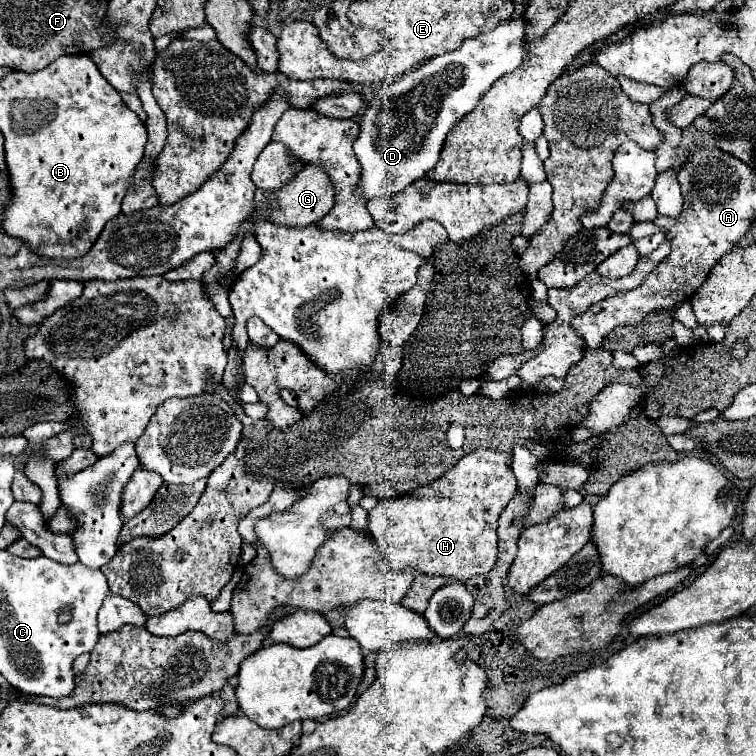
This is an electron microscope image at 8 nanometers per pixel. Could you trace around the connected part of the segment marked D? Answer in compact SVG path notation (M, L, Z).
M524 13L518 17L502 19L498 27L494 27L492 31L486 31L484 35L478 35L476 39L466 39L456 51L430 59L420 69L406 73L400 81L392 85L384 85L366 107L362 115L362 123L360 123L360 135L354 141L354 153L362 167L354 195L366 201L376 197L394 197L400 191L404 191L404 187L408 187L412 181L422 179L438 163L448 131L464 115L474 111L476 103L482 99L482 95L492 87L496 79L514 71L524 61L524 55L528 55L528 49L526 49L528 41L524 41L526 31L528 31L528 21Z

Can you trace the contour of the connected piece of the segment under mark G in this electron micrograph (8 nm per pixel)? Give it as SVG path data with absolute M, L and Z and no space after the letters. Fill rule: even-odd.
M308 165L300 173L296 173L296 179L284 183L284 187L276 189L274 193L256 189L254 211L252 211L252 231L244 231L244 233L254 235L256 211L262 209L262 207L270 207L268 219L272 219L272 223L280 223L280 227L304 227L304 225L318 221L320 217L324 217L330 211L332 203L334 203L334 189L332 189L324 169L320 169L316 165Z

